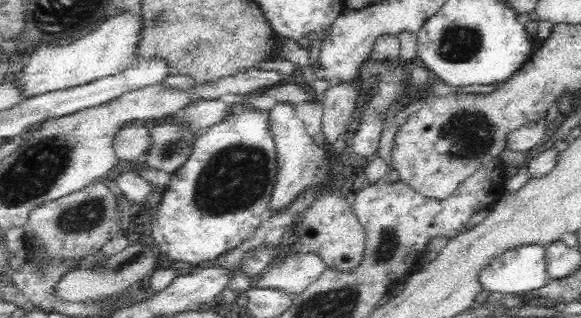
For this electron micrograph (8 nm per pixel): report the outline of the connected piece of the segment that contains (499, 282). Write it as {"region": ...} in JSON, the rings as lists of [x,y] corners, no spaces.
{"region":[[[526,242],[508,249],[496,256],[492,263],[483,269],[480,276],[483,289],[498,293],[532,293],[547,284],[546,256],[547,247],[543,243]]]}

